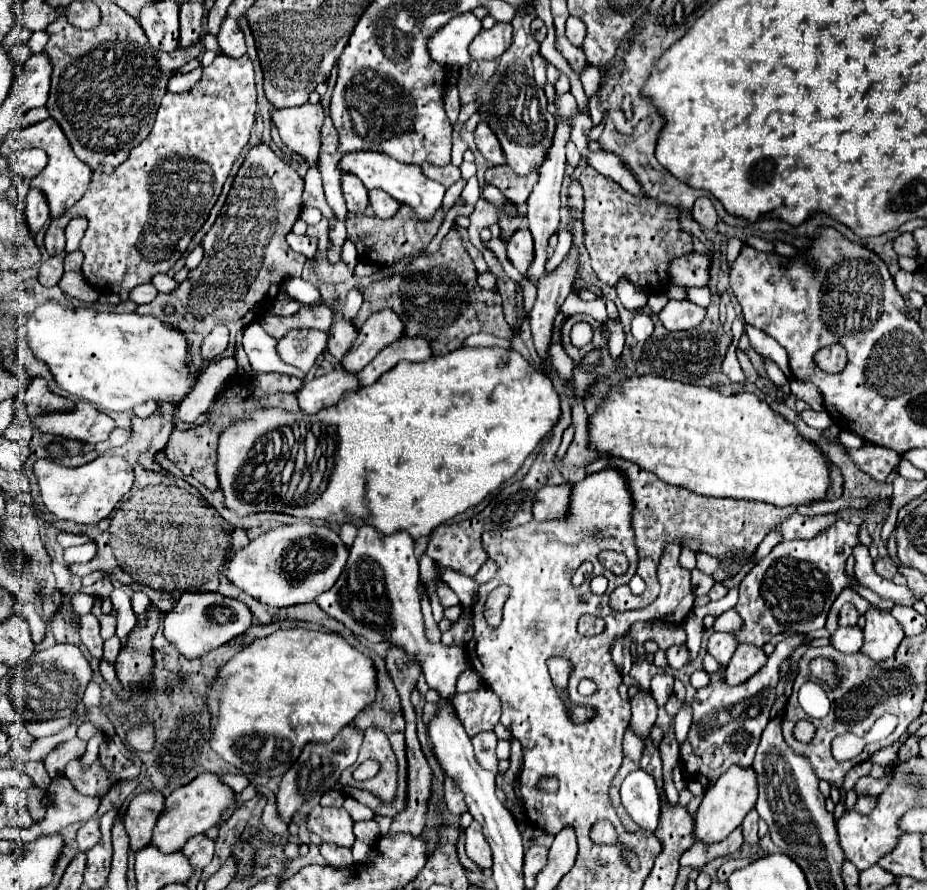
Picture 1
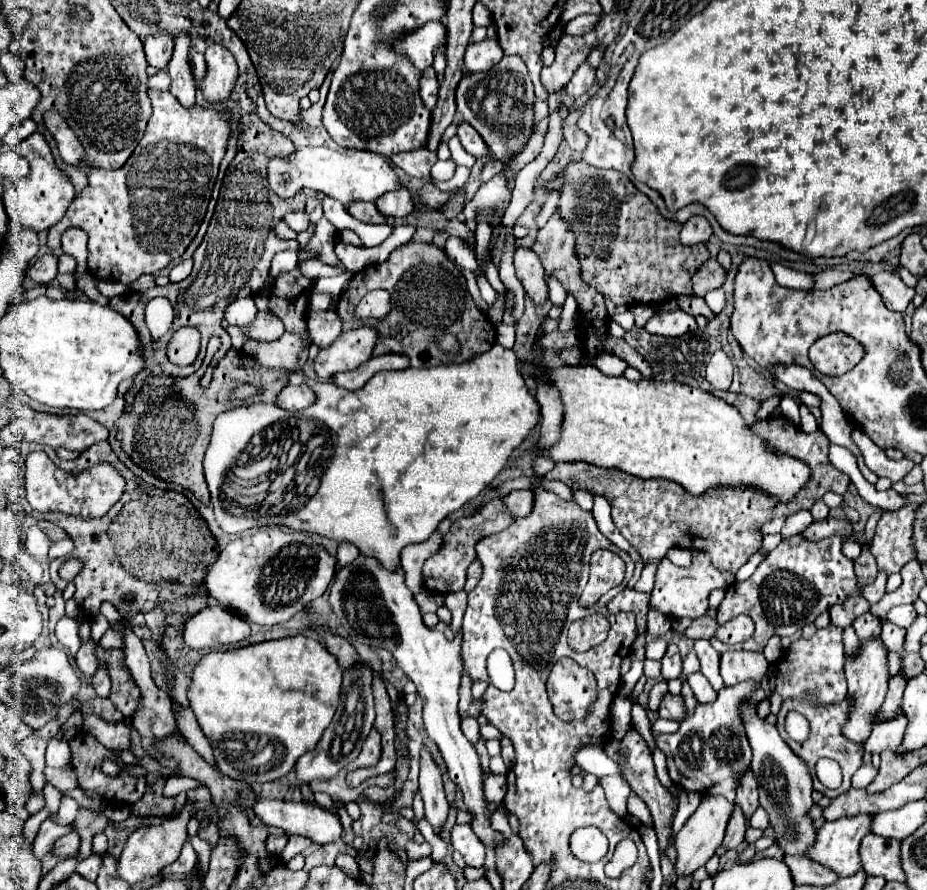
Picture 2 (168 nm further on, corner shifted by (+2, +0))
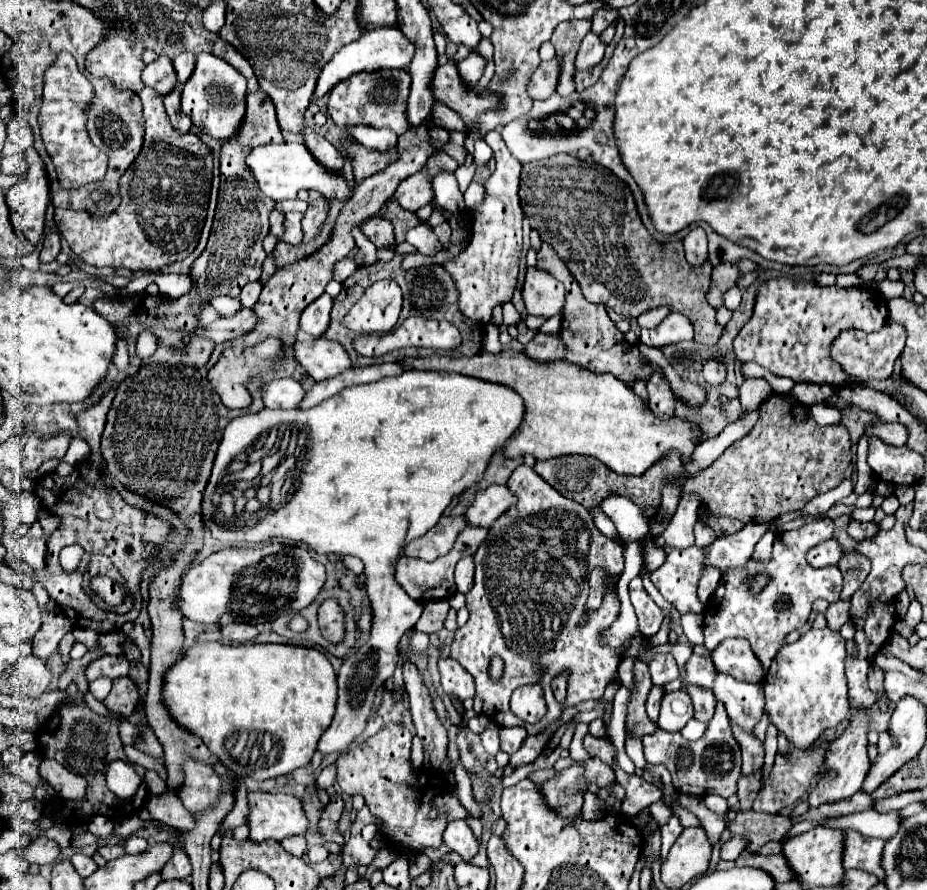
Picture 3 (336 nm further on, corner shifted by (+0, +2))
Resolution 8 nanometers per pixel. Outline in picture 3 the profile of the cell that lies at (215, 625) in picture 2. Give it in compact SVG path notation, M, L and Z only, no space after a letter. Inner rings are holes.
M225 625L225 627L221 627L221 633L223 633L229 641L235 641L235 643L253 641L253 639L259 635L253 625Z

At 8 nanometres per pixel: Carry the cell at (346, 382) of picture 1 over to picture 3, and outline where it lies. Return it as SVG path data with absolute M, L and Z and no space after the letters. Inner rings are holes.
M275 379L261 387L261 397L265 407L277 409L295 409L297 401L305 395L303 387L295 379Z

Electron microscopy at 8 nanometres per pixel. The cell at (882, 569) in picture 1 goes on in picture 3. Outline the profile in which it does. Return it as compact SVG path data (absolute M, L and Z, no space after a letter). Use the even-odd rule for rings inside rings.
M845 553L841 557L841 561L837 563L839 571L843 573L843 591L841 591L841 599L851 599L853 593L861 587L861 583L865 581L865 577L869 575L869 559L861 557L861 553Z

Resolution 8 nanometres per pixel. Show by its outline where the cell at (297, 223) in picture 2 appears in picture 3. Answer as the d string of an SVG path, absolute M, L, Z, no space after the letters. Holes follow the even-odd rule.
M285 213L285 233L281 237L281 241L289 243L289 245L299 245L301 243L301 213Z

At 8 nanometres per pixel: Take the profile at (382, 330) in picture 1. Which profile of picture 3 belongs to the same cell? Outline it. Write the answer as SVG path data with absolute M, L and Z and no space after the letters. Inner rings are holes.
M311 339L293 343L295 361L313 377L315 381L329 379L351 367L351 359L337 341Z

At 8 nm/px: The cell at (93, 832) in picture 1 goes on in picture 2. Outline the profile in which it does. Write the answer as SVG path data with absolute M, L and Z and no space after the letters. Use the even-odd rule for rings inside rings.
M71 831L69 835L61 837L61 839L53 845L53 853L67 857L67 855L75 855L75 853L79 851L79 847L81 847L81 837L79 837L77 831Z

